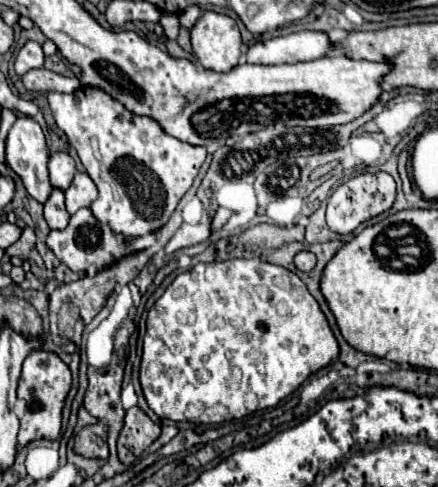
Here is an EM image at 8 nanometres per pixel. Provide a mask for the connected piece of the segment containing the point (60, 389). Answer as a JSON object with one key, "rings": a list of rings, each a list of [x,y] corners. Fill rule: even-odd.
{"rings":[[[34,350],[26,356],[22,364],[22,376],[18,382],[18,398],[26,400],[30,414],[26,412],[20,418],[20,432],[18,432],[18,444],[24,446],[36,438],[48,438],[56,440],[60,436],[60,426],[62,426],[62,404],[64,398],[70,390],[72,384],[72,374],[68,366],[54,354],[54,352],[44,352],[44,350]]]}

